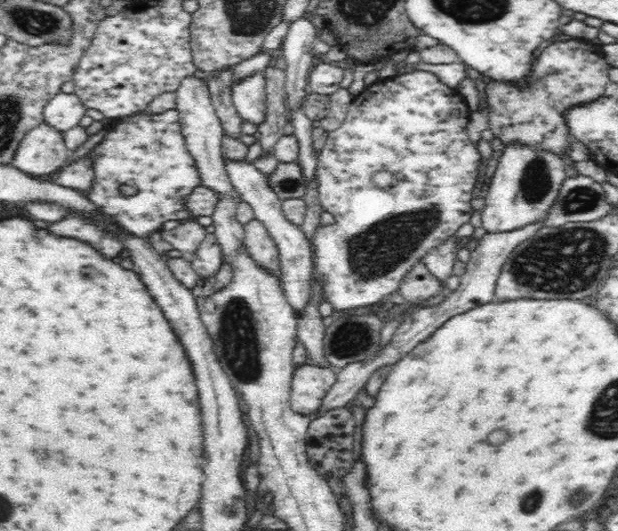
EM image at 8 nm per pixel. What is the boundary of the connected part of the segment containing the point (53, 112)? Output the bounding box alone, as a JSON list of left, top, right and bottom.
[40,92,85,135]

